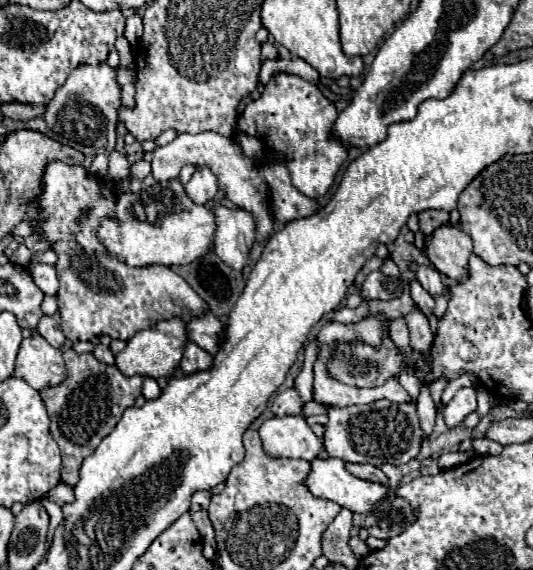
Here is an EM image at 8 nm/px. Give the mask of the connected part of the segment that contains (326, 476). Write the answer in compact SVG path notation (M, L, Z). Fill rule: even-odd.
M316 457L314 461L310 461L312 469L308 473L308 477L304 479L304 487L314 495L314 497L322 497L322 499L328 499L328 501L334 501L338 503L340 507L352 511L352 513L368 513L372 509L372 505L376 501L380 501L384 495L386 495L386 487L380 485L380 483L372 483L372 481L364 481L364 479L358 479L354 477L342 459L320 459Z

